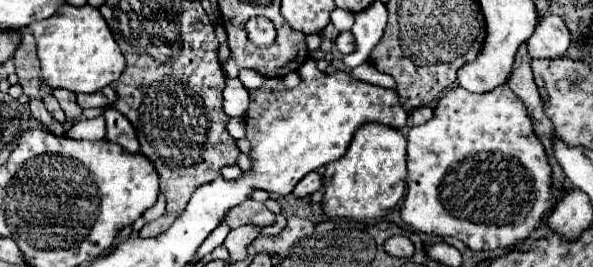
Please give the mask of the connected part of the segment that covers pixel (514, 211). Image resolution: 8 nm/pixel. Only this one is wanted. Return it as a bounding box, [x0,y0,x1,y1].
[401,85,565,251]

